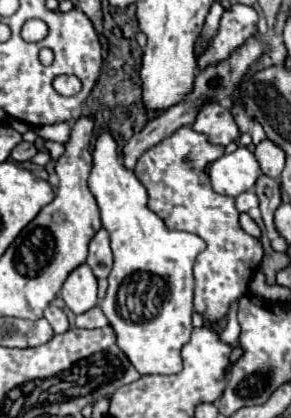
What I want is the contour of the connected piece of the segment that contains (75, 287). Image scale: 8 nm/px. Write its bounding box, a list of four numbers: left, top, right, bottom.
[60,263,98,315]

